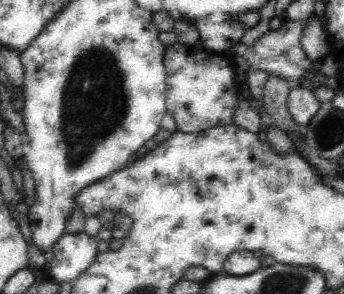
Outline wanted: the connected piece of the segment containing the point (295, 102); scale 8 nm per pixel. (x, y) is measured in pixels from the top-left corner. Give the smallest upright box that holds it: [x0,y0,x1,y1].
[285,85,322,129]

